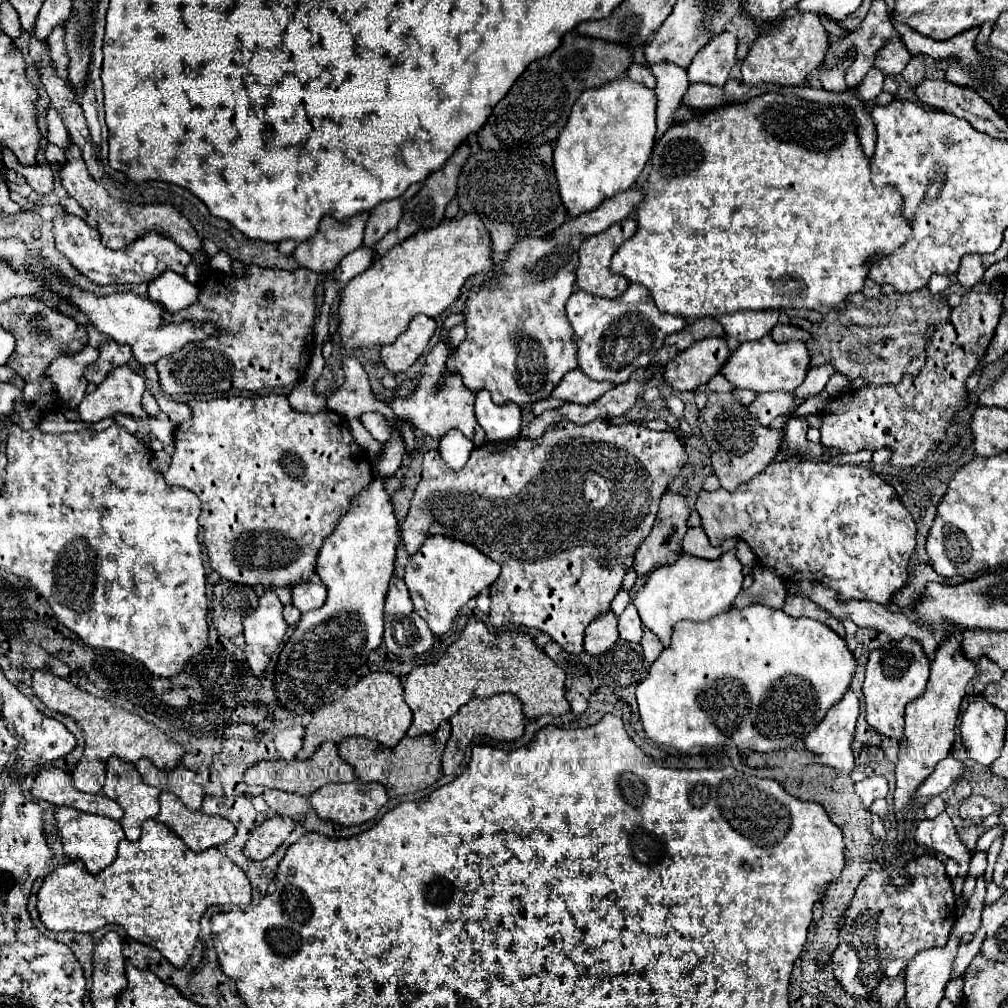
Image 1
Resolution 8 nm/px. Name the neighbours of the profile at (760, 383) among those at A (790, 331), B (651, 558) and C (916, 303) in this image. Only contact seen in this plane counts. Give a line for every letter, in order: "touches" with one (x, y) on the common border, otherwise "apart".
A: touches (785, 341)
B: apart
C: touches (809, 353)

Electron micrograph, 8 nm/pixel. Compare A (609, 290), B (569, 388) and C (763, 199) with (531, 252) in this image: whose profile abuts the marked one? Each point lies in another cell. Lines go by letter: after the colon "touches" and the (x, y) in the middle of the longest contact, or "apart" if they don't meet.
A: touches (587, 237)
B: touches (561, 379)
C: touches (641, 201)

